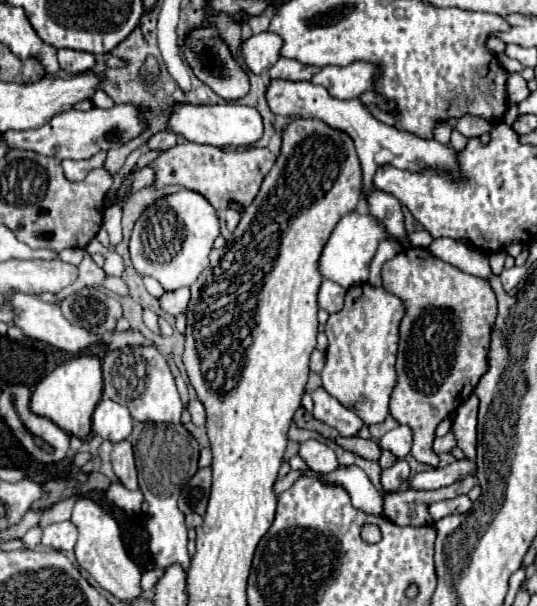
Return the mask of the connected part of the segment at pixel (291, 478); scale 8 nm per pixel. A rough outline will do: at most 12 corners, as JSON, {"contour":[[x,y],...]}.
{"contour":[[290,471],[284,479],[276,481],[276,493],[290,489],[304,471]]}

